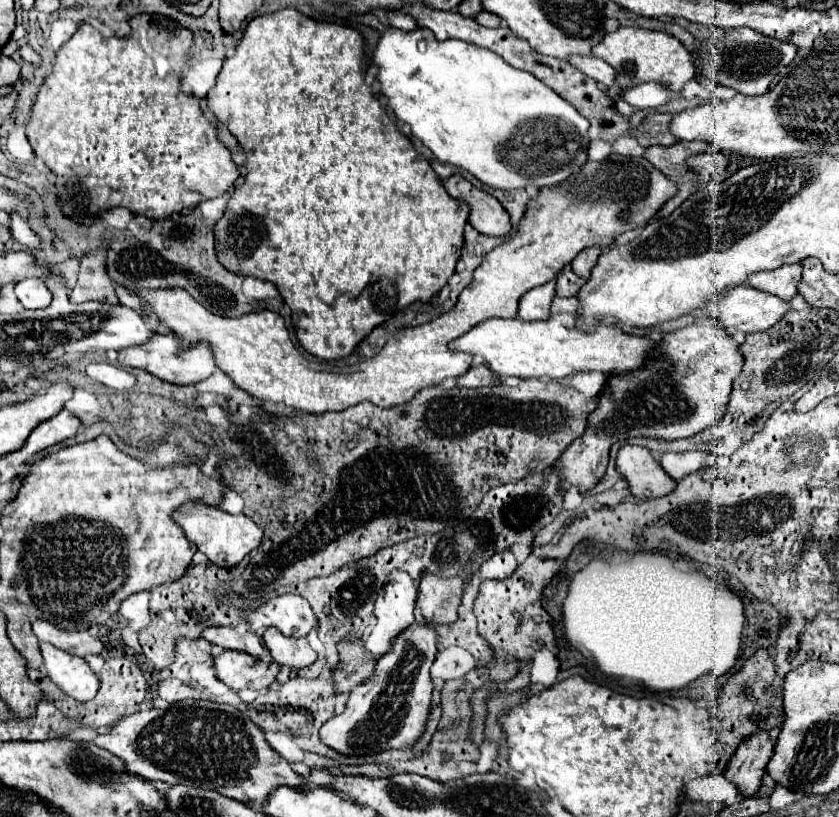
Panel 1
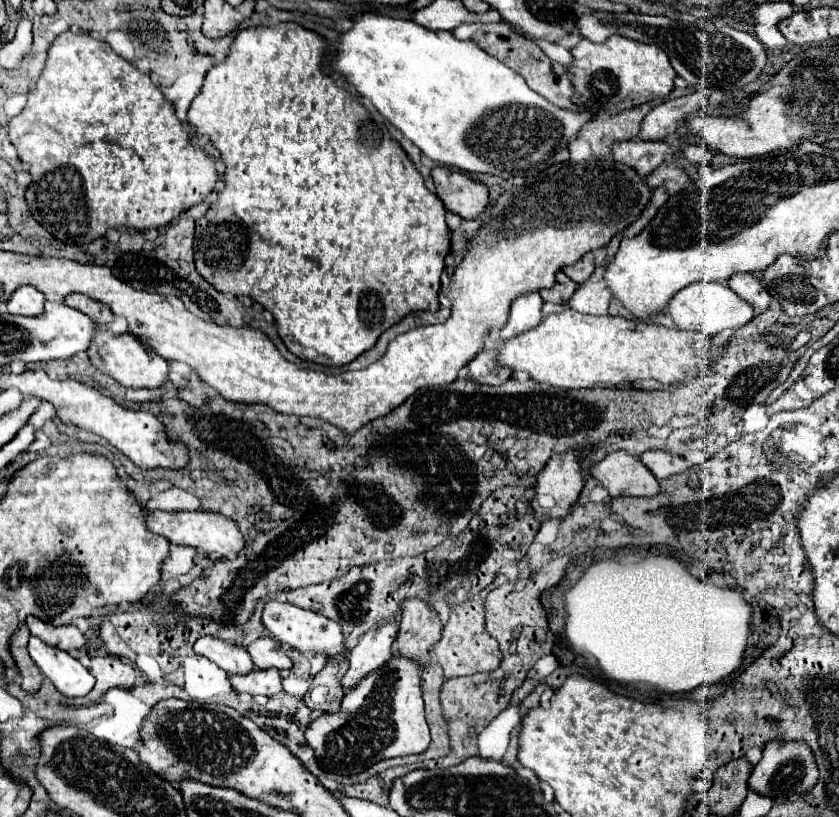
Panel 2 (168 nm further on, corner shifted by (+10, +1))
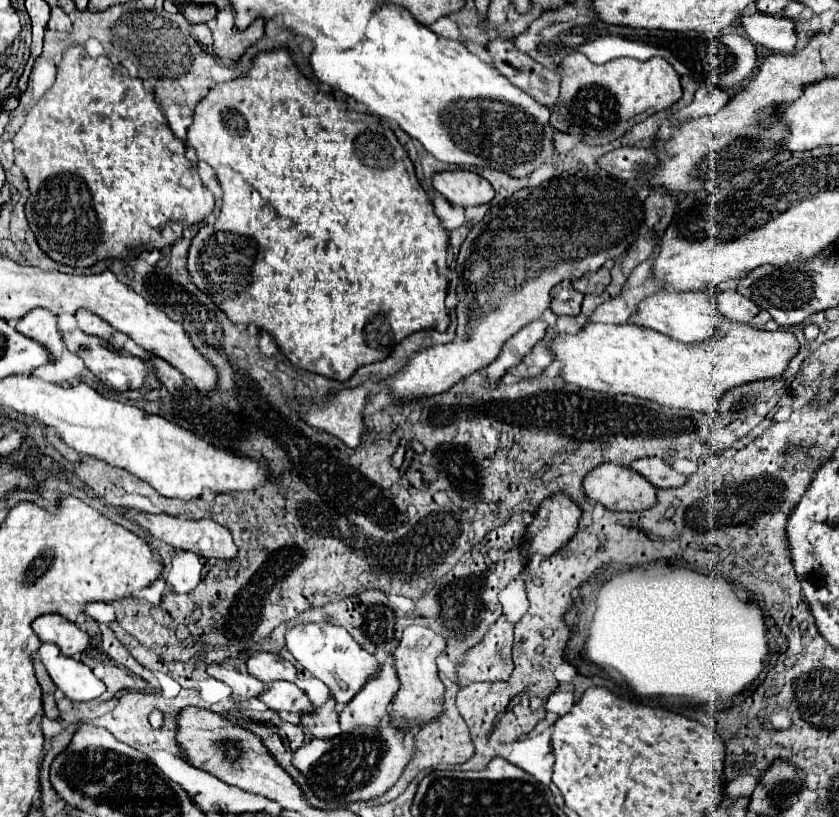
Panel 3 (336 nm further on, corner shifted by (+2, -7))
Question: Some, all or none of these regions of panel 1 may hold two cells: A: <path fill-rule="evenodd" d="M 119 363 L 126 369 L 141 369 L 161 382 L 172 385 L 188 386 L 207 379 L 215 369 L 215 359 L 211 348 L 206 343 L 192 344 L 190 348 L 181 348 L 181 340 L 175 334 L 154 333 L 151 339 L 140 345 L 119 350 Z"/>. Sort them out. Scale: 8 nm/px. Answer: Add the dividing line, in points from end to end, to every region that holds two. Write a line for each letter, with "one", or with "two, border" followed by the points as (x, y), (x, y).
A: one

